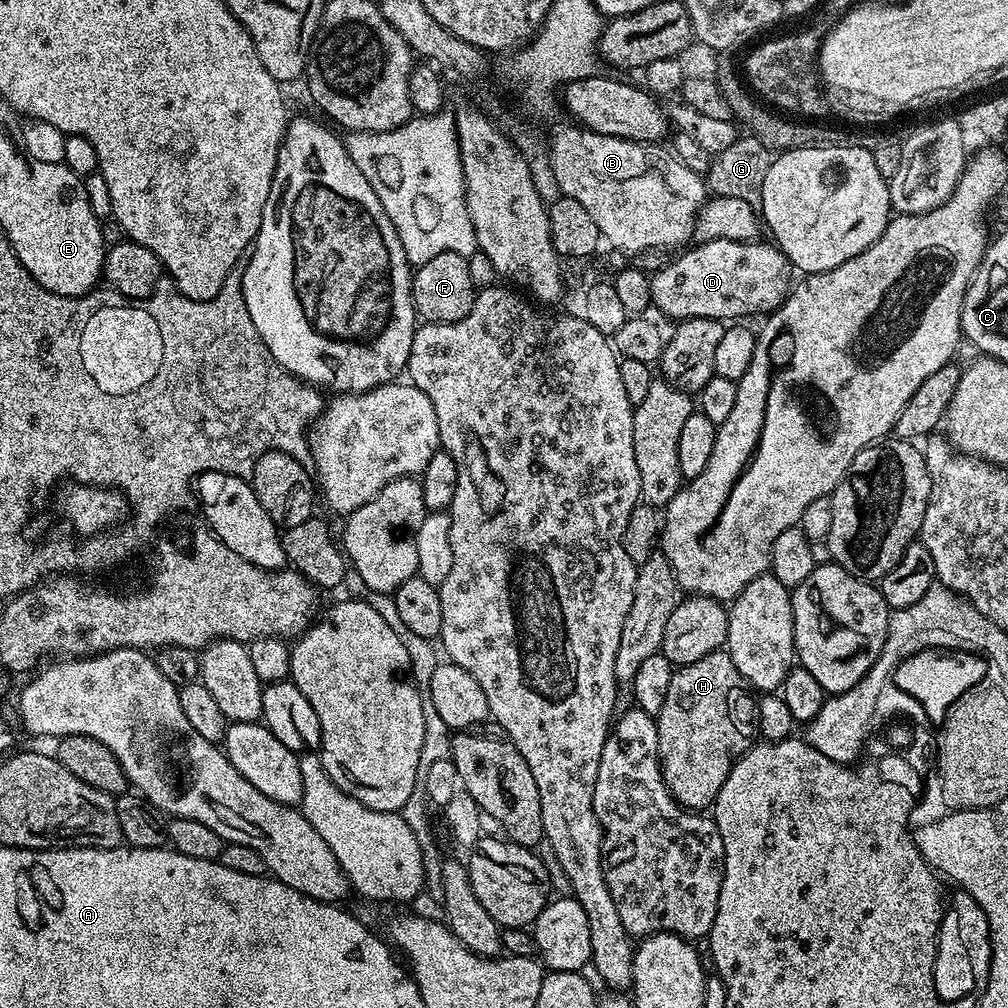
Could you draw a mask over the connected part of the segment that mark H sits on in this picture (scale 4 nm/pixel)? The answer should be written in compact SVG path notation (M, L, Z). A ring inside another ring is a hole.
M727 650L711 652L706 654L706 658L698 658L698 662L690 662L673 671L670 690L666 690L666 702L662 702L662 710L654 719L664 781L670 794L682 807L704 810L715 804L718 790L722 790L722 782L726 782L734 761L748 751L753 739L751 736L755 737L758 732L758 700L749 688L742 674L738 674L738 666L734 666Z

